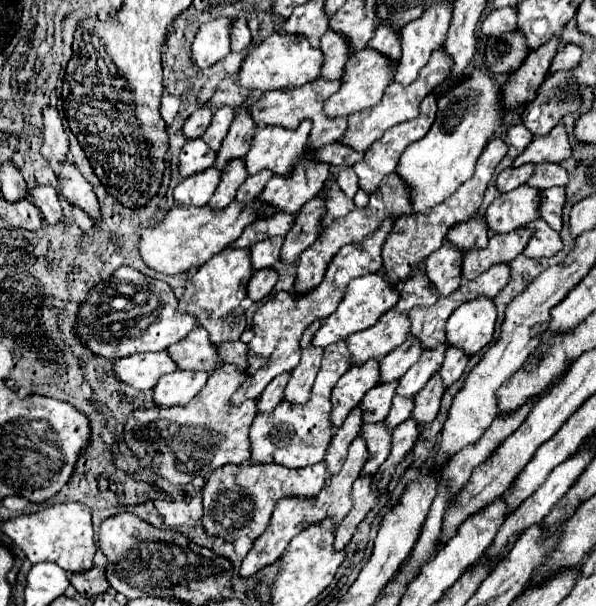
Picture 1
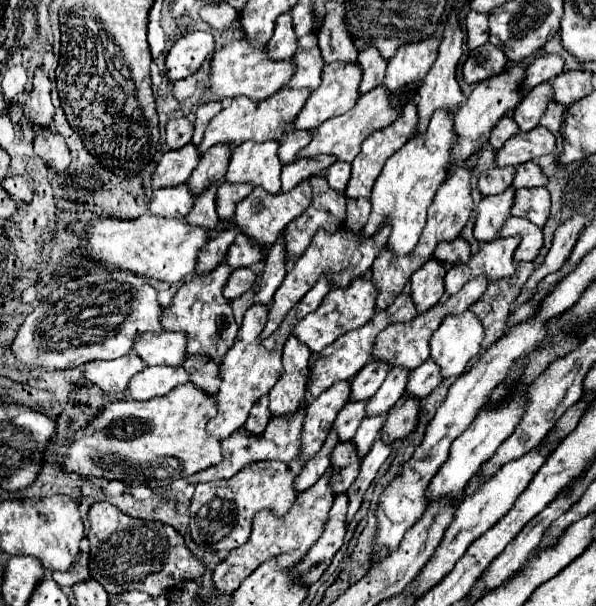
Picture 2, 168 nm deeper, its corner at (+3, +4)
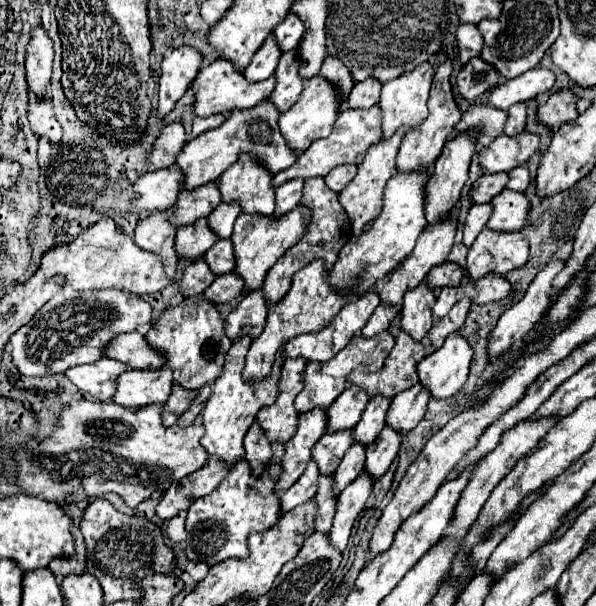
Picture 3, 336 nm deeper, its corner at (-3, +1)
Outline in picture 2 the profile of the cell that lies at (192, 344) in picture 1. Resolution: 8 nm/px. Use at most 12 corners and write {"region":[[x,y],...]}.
{"region":[[139,333],[147,365],[181,365],[185,333]]}

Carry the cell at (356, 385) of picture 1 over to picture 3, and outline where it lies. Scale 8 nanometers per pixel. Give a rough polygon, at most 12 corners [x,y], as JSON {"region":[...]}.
{"region":[[323,408],[299,414],[299,428],[285,444],[283,474],[275,492],[297,482],[325,434]]}

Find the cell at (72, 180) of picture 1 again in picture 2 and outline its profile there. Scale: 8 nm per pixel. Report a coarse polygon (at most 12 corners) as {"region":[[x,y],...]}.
{"region":[[37,127],[35,153],[57,171],[67,169],[71,157],[65,139],[49,127]]}

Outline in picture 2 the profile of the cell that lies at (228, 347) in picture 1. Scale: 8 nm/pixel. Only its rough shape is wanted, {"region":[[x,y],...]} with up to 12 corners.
{"region":[[187,357],[189,381],[205,395],[217,393],[219,367],[209,357]]}

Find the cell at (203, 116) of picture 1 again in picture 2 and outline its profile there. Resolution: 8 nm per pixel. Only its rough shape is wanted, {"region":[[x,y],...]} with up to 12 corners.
{"region":[[187,117],[169,119],[165,145],[181,149],[193,135]]}

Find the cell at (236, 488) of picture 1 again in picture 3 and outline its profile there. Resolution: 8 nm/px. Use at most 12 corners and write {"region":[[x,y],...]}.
{"region":[[243,456],[191,504],[185,552],[219,564],[281,518],[279,464]]}

